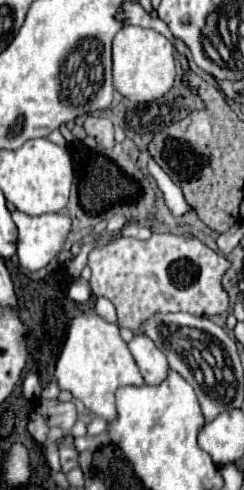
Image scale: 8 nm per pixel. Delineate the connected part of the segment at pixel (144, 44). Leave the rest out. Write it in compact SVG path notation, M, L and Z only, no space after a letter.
M125 25L113 39L113 83L133 103L149 103L163 97L175 79L175 47L155 29Z

